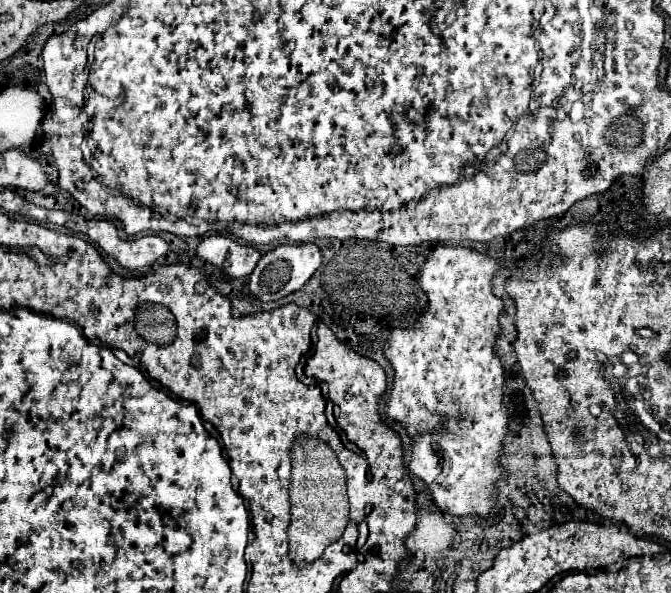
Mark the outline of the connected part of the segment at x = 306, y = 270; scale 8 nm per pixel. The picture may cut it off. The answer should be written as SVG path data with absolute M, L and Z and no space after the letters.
M307 243L307 245L279 245L271 251L267 251L255 271L249 275L249 289L251 295L255 295L261 301L277 301L297 289L301 289L311 275L321 267L323 263L323 255L321 249L315 243Z

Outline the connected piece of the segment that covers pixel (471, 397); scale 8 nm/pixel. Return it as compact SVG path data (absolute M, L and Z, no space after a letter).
M437 245L419 271L419 283L429 295L427 313L411 329L391 329L389 345L385 347L385 357L395 369L387 417L409 429L415 441L409 471L425 481L433 501L451 515L489 517L495 505L495 481L507 475L497 467L503 437L509 433L509 415L501 403L503 365L493 351L499 335L499 313L503 309L503 301L491 293L493 277L499 269L501 263L489 255L465 247Z

